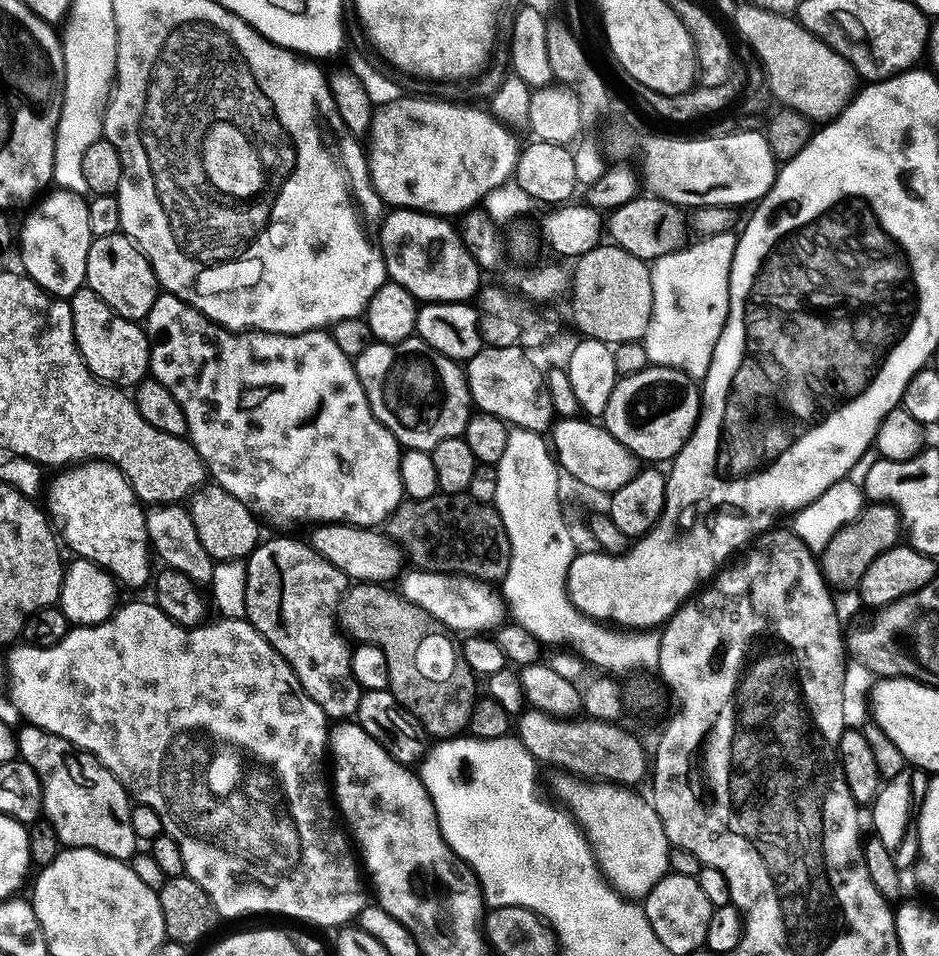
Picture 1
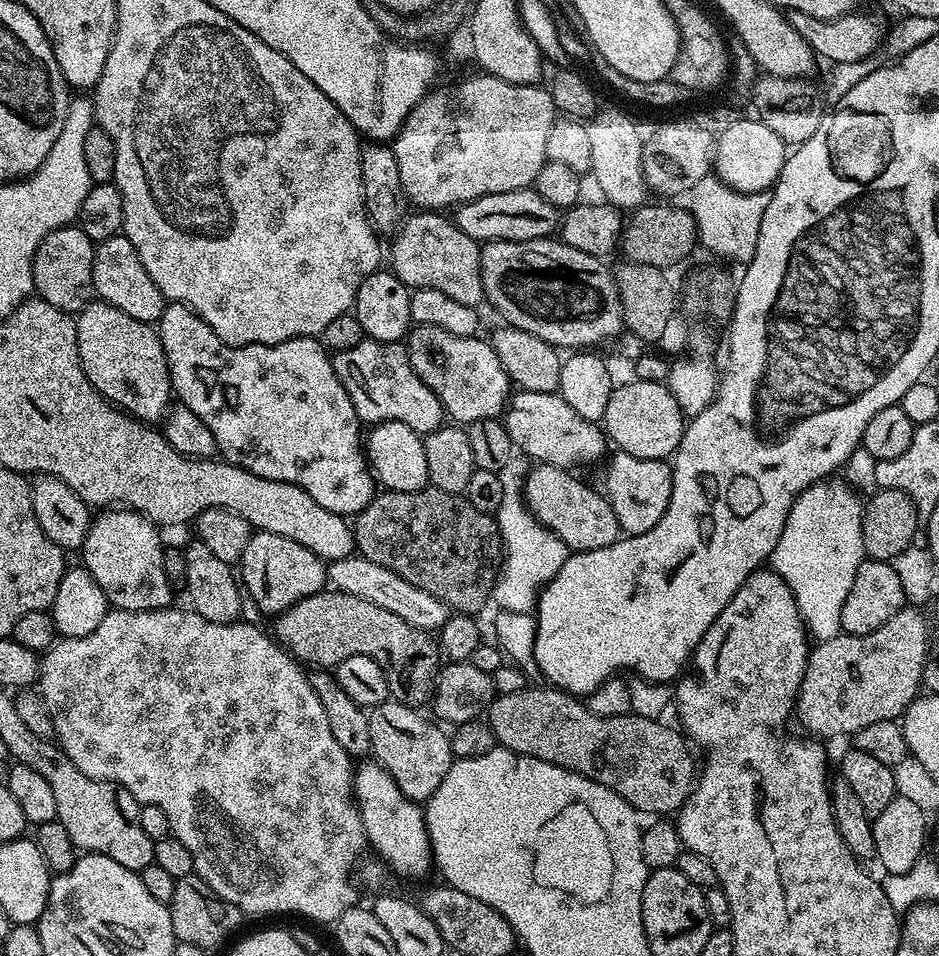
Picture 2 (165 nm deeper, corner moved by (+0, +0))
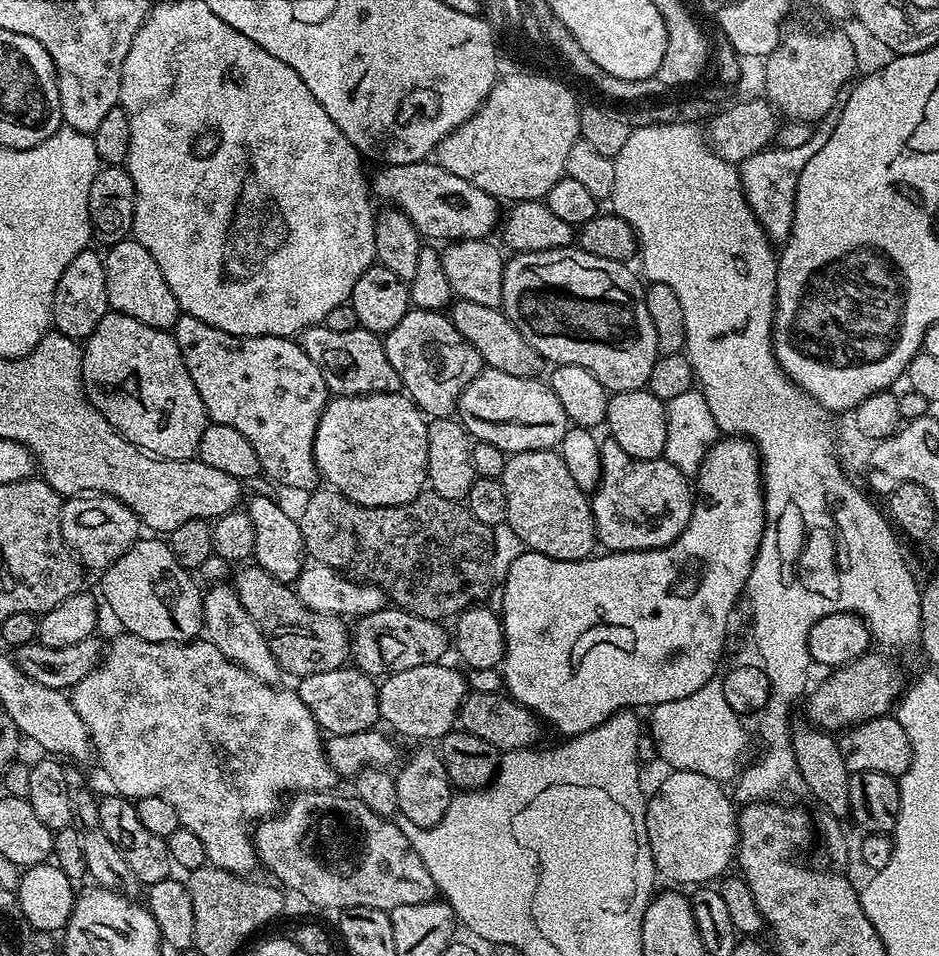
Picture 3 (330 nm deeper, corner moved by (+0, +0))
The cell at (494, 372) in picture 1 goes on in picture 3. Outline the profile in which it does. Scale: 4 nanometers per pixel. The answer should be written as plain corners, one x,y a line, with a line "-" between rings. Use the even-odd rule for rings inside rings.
409,307
402,322
386,333
382,343
386,358
390,358
390,366
398,370
403,391
428,418
452,416
457,411
460,395
482,371
478,350
454,330
451,319
443,311

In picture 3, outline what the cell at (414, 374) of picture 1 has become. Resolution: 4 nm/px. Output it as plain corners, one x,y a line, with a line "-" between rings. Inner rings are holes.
313,326
300,333
298,343
302,350
306,350
306,354
310,354
310,362
322,370
322,378
333,397
401,391
398,370
390,366
390,358
386,358
381,337
375,332
368,332
359,326
345,332

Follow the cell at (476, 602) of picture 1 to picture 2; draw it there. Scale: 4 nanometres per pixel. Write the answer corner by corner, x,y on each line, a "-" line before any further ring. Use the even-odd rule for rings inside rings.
353,554
344,560
331,561
326,568
326,580
335,591
366,598
374,602
374,606
382,606
382,610
390,610
390,614
398,614
398,618
410,622
410,626
439,630
450,617
447,604
426,594
426,590
418,590
418,586
410,586
410,582
398,578
394,570
386,570
386,566
378,562
370,562
359,554

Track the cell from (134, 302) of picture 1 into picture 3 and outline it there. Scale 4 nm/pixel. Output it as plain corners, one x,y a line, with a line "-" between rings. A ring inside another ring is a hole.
129,238
111,245
102,259
106,270
106,298
111,311
138,318
138,322
146,322
146,326
175,329
176,320
182,314
180,307
174,294
170,294
170,286
166,286
166,278
162,278
162,270
158,270
158,262
150,258
146,246

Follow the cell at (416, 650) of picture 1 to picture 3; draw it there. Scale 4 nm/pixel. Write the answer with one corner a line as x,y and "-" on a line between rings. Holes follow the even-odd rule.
254,562
245,563
236,572
234,587
246,614
254,618
254,626
262,630
262,638
266,638
266,646
270,646
270,654
278,662
281,673
288,672
293,678
322,674
326,670
345,667
350,660
350,628
345,617
334,614
322,614
318,610
310,610
298,597
295,591
285,581
276,580
266,570
262,570

